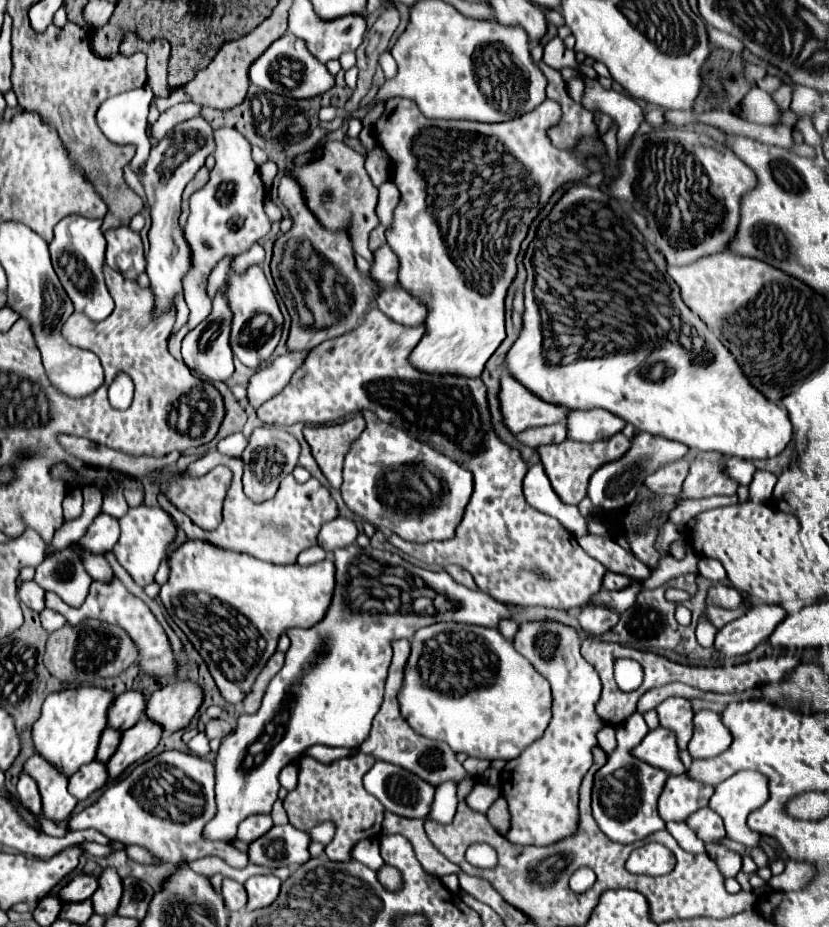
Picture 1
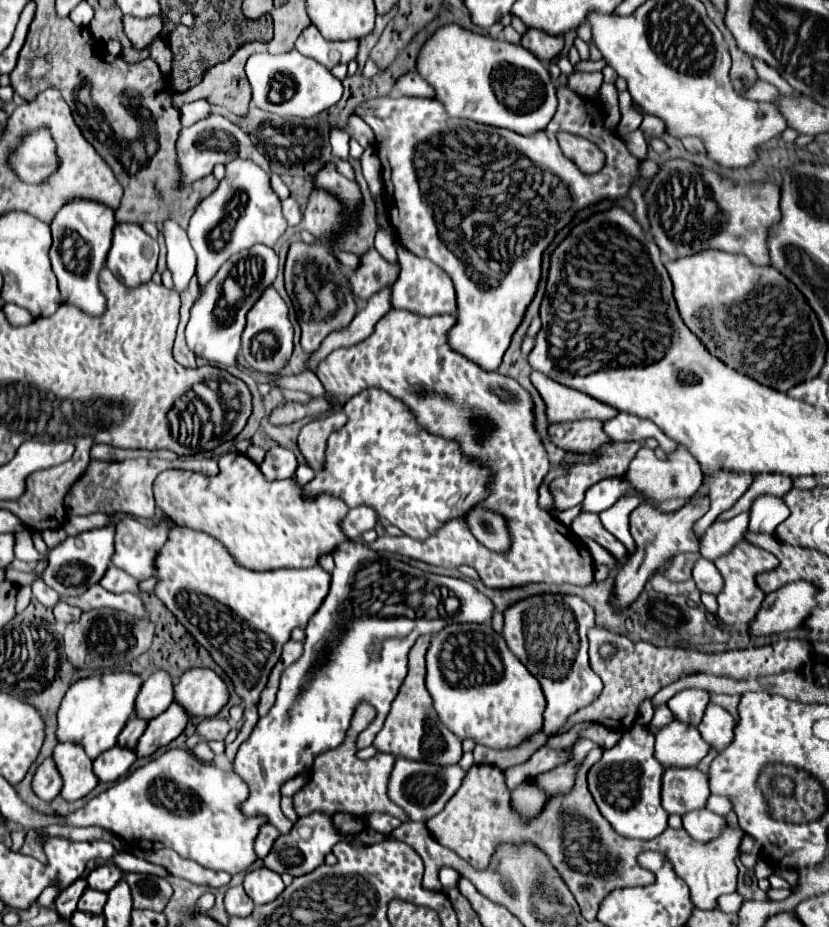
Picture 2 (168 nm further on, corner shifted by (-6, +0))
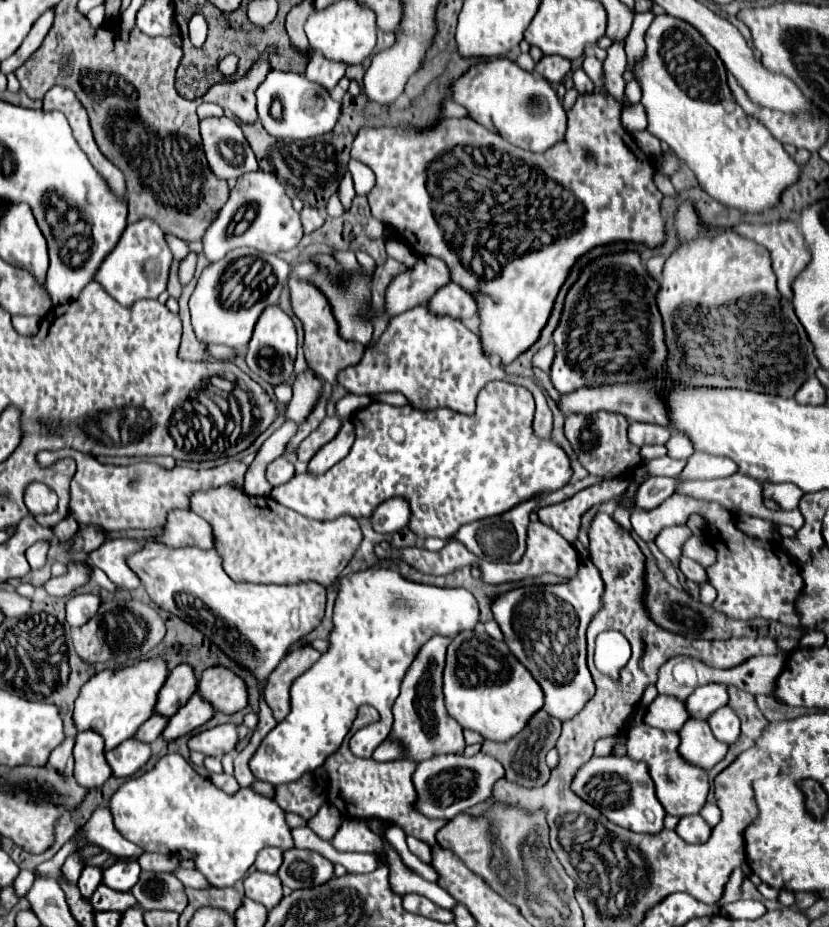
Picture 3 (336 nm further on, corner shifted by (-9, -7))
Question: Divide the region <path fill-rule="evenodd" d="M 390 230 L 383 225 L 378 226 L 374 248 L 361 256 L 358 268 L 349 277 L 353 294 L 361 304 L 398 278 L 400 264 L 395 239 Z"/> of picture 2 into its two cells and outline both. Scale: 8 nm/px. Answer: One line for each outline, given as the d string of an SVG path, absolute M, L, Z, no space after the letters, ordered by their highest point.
M378 226L374 237L374 249L379 251L381 256L390 263L398 262L397 248L395 239L390 233L390 228L385 226Z
M374 248L361 256L356 271L349 277L350 286L356 300L363 304L375 293L386 289L397 280L400 272L399 262L390 263Z

